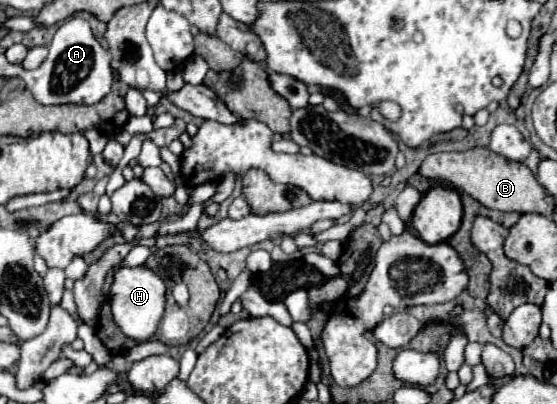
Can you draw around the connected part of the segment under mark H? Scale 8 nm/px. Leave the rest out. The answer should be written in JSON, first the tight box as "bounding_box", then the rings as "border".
{"bounding_box":[111,266,165,342],"border":[[[147,266],[121,268],[115,274],[115,282],[111,286],[111,310],[115,324],[121,328],[125,336],[137,342],[149,340],[155,334],[165,310],[165,282]]]}

